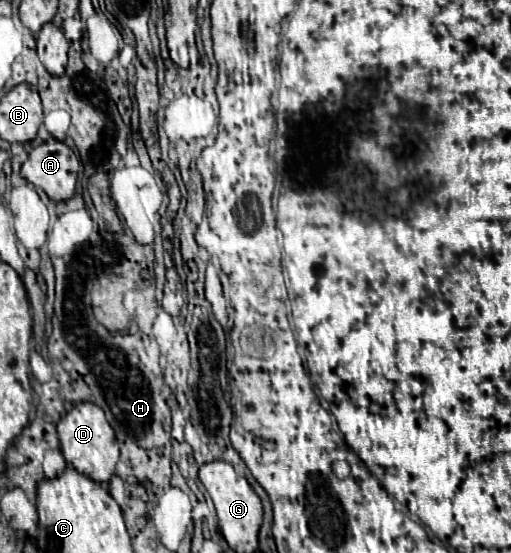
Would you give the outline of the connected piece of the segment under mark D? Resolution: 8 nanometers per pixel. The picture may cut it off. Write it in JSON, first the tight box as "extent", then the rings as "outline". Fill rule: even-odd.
{"extent":[58,402,118,482],"outline":[[[92,402],[74,404],[72,410],[66,412],[58,422],[58,436],[60,436],[60,450],[66,462],[72,464],[82,474],[88,474],[96,482],[108,482],[110,476],[116,472],[118,442],[100,406]]]}

